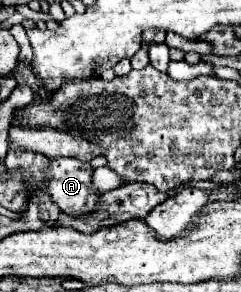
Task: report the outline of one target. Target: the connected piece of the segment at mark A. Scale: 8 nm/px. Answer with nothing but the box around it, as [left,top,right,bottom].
[44,158,102,216]

